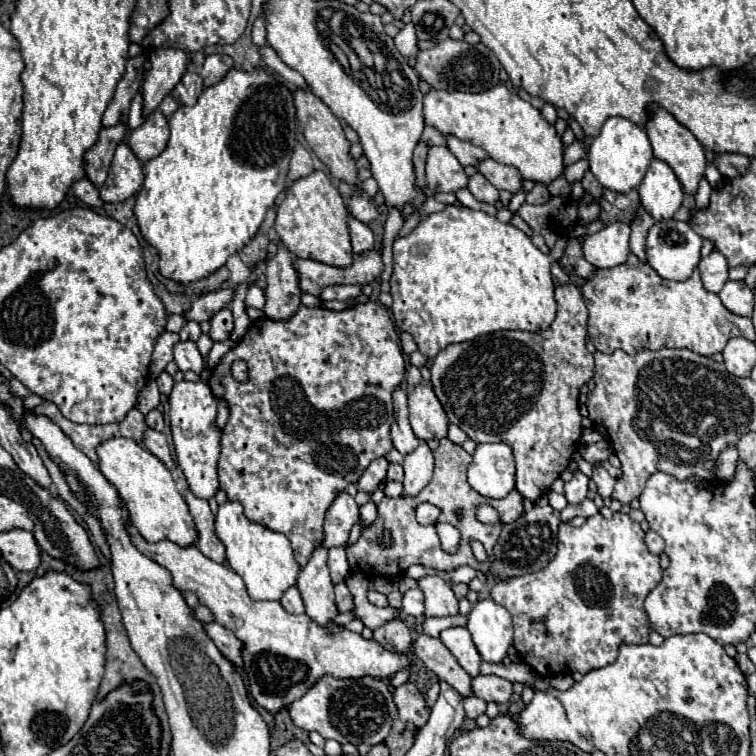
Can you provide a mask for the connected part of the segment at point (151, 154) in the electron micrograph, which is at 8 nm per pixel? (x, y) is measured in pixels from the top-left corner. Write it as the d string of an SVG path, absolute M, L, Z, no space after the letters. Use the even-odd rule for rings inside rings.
M154 110L146 122L130 134L128 140L132 152L140 160L156 158L168 144L168 120L160 110Z

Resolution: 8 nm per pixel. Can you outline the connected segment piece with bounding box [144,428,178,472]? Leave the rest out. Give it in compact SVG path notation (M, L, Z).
M152 428L146 430L144 434L144 446L170 470L170 472L176 472L178 470L178 464L172 460L172 454L170 454L170 448L168 448L168 442L166 442L166 436L162 432L156 432Z

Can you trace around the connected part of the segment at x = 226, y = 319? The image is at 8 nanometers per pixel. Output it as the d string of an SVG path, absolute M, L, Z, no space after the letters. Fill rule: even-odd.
M222 308L220 312L216 312L216 314L212 316L208 336L210 336L214 342L228 340L232 328L234 328L234 324L232 324L232 312L230 312L230 308Z

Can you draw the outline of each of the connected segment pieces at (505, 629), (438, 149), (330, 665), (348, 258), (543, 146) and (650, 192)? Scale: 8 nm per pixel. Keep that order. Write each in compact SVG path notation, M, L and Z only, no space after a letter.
M490 598L478 600L468 614L468 632L486 662L502 662L512 644L512 618L508 610Z
M432 146L426 158L426 186L432 192L456 192L468 184L460 162L446 146Z
M128 526L128 532L142 554L172 574L178 590L196 592L200 604L212 610L216 622L244 640L242 656L250 692L268 712L286 708L324 674L332 674L336 678L390 678L404 668L412 668L410 654L384 650L384 646L380 646L374 638L368 640L362 634L350 632L342 626L318 626L312 618L308 618L308 614L288 614L276 600L252 600L246 592L244 580L230 566L206 558L196 546L180 548L170 540L150 544L134 526Z
M312 172L294 182L278 206L274 230L280 242L298 258L310 258L328 266L348 268L354 262L348 230L348 210L338 188L324 172Z
M504 84L480 94L430 90L424 96L424 122L438 128L442 134L454 134L460 140L472 142L500 164L518 168L522 180L548 186L564 176L562 136L540 110L512 94Z
M652 160L646 176L638 186L640 202L646 212L656 220L670 220L680 208L684 190L672 168L662 160Z

